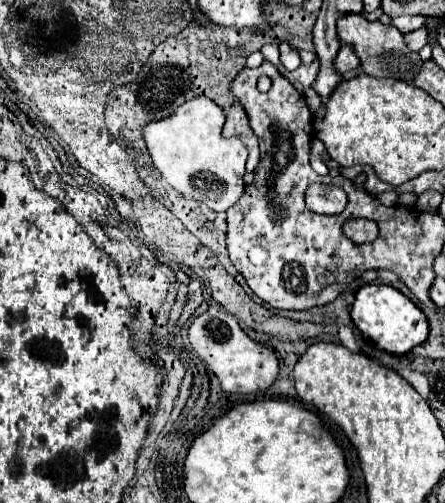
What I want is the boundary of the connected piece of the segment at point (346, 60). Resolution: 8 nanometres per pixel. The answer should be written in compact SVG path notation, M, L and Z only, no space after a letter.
M349 44L341 46L341 50L339 50L337 58L335 58L335 68L337 68L341 74L345 74L347 70L353 70L353 68L357 68L357 66L359 66L359 58L357 58L355 50L353 50Z

